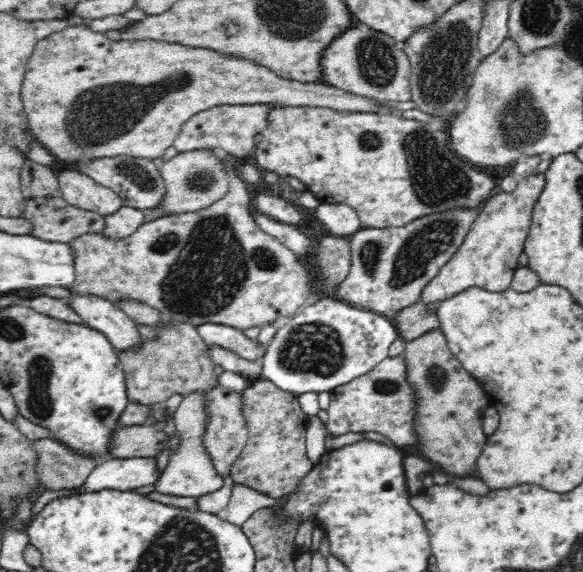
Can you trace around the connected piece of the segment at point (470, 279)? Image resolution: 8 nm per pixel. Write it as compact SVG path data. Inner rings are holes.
M544 173L520 179L514 193L494 195L486 207L480 211L480 217L474 221L470 235L460 245L458 253L438 271L428 285L422 287L422 303L442 303L470 287L480 287L486 291L502 293L512 289L512 279L518 269L518 257L524 253L524 241L532 223L532 209L538 201L538 195L544 189Z

